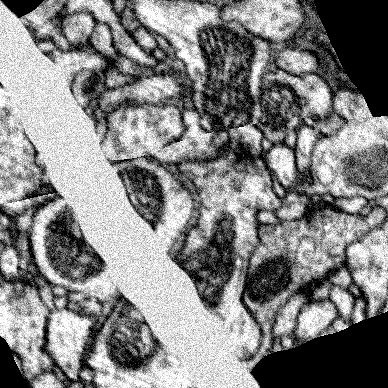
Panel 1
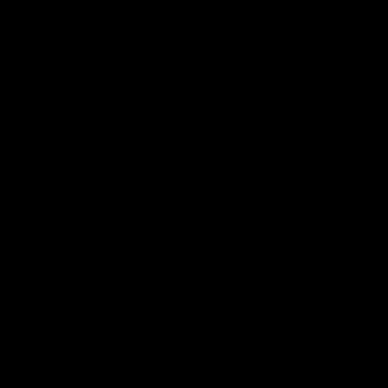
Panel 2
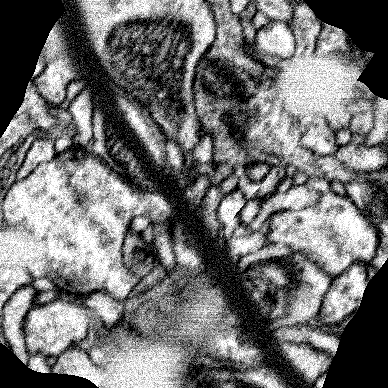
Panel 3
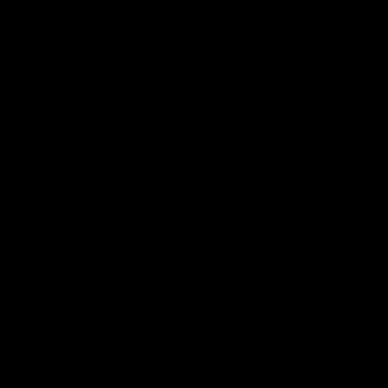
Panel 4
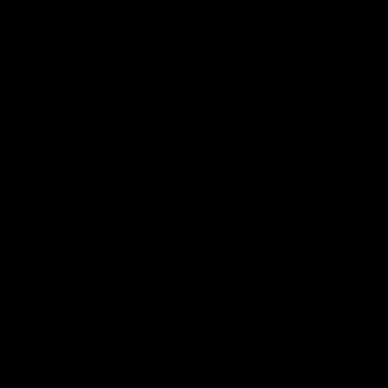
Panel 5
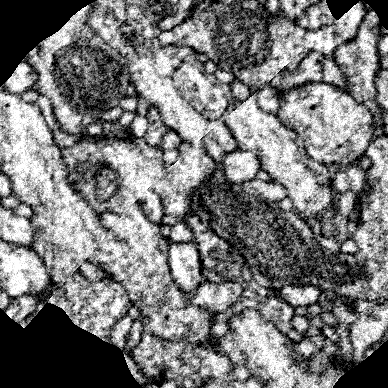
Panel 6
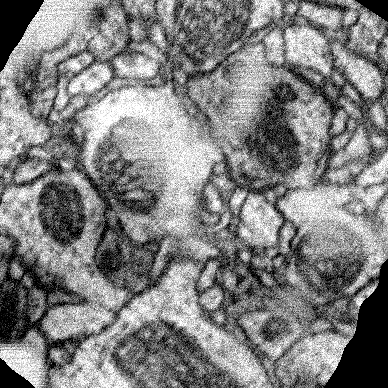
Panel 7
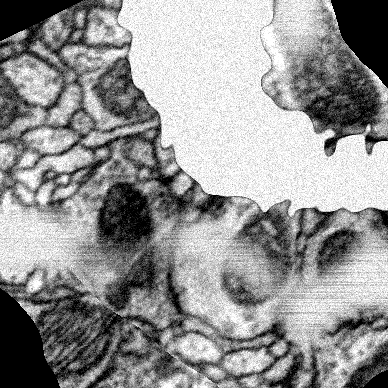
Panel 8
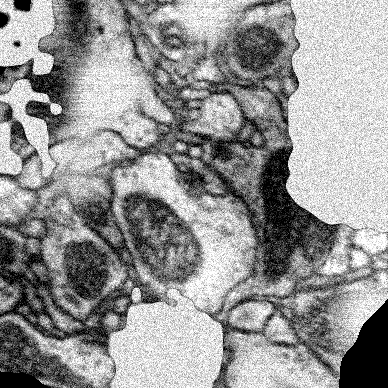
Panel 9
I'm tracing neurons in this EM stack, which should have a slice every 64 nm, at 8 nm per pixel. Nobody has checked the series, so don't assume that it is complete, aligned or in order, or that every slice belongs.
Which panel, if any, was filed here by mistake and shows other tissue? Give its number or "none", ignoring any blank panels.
6

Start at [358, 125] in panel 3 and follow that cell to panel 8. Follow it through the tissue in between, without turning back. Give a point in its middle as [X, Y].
[2, 154]

